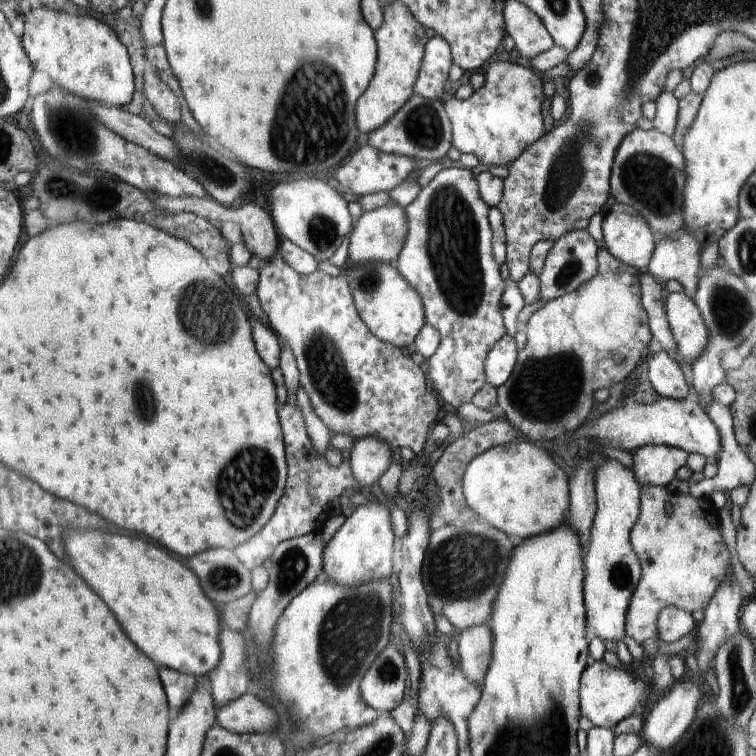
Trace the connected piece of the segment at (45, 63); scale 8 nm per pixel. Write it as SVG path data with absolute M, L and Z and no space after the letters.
M35 4L25 15L21 36L24 50L36 70L43 70L53 82L71 95L82 97L87 102L105 100L122 108L132 100L135 91L134 73L127 48L106 23L93 17L70 10L54 10Z

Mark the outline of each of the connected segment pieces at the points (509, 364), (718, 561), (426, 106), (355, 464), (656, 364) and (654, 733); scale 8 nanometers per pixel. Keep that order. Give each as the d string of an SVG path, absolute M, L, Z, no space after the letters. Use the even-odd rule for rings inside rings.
M506 333L488 353L485 360L486 380L500 388L510 378L518 354L515 338Z
M644 485L641 488L641 497L640 497L640 514L638 515L636 524L632 527L630 542L632 545L632 550L636 553L636 556L639 558L639 563L641 566L641 577L639 578L638 584L632 593L632 598L630 599L628 610L626 611L626 620L625 620L625 634L631 636L636 640L636 644L643 645L646 640L653 638L659 640L657 636L657 618L659 617L660 611L666 607L674 607L684 612L689 612L692 614L696 610L704 610L710 602L710 599L714 596L715 592L719 589L719 584L722 579L727 579L729 577L729 572L732 571L732 565L730 562L729 551L718 531L718 510L710 496L706 495L703 497L694 498L690 496L687 492L685 495L682 494L669 494L666 487L657 487L654 485ZM666 506L672 506L672 512L668 514L666 512Z
M413 94L398 112L380 128L373 130L367 139L376 150L399 154L407 157L436 159L440 162L453 148L451 143L451 122L445 111L444 103L439 99L427 99Z
M362 437L355 440L350 459L353 475L361 486L372 486L391 464L391 448L380 437Z
M654 349L647 360L648 380L661 398L683 399L691 389L681 366L666 351Z
M693 679L672 685L665 696L652 706L646 722L643 722L641 737L644 743L652 745L657 751L668 750L668 748L674 746L675 742L680 740L680 737L692 724L696 716L696 706L698 706L698 700L701 696L702 693L698 689L698 684Z

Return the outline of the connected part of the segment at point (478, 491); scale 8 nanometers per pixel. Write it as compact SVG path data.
M514 441L509 445L495 446L475 456L464 471L462 488L465 501L478 518L508 536L528 538L543 535L562 527L567 521L568 507L571 503L569 472L556 464L553 455L530 441Z

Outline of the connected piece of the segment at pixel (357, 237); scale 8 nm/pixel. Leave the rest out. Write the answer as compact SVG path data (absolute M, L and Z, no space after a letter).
M383 206L364 212L357 218L350 234L348 265L365 265L373 262L395 264L402 250L406 235L407 223L403 208L398 206Z

